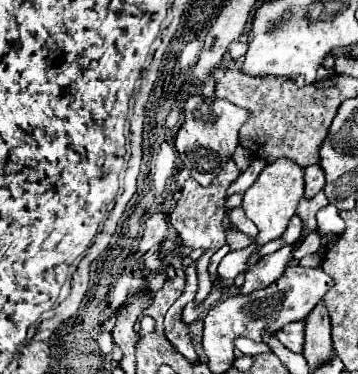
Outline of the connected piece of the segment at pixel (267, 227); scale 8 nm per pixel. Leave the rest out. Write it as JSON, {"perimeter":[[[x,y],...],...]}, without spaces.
{"perimeter":[[[276,159],[274,163],[268,163],[262,173],[258,175],[256,183],[246,189],[242,209],[246,211],[248,219],[252,219],[258,227],[258,237],[256,237],[256,247],[260,249],[272,239],[282,237],[286,231],[290,219],[298,211],[298,203],[304,197],[304,169],[296,165],[292,159]]]}

